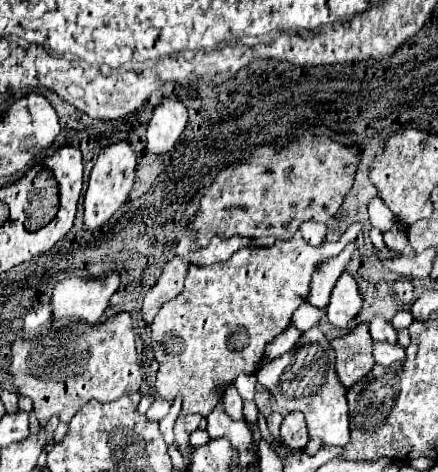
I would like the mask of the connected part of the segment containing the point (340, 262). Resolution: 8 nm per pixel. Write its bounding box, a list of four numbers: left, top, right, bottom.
[307,254,351,308]

